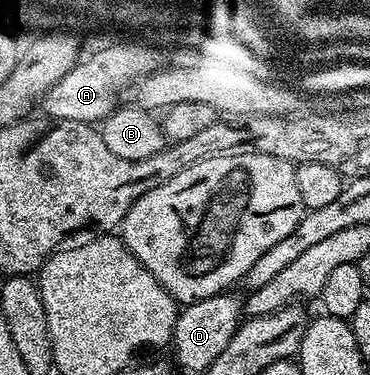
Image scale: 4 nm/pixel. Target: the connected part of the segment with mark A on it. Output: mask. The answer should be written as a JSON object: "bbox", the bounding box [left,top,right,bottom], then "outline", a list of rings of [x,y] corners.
{"bbox":[40,41,163,123],"outline":[[[118,41],[115,45],[106,45],[99,53],[90,58],[79,60],[78,64],[60,79],[46,93],[40,102],[48,116],[59,121],[89,121],[102,123],[111,113],[119,108],[122,92],[126,88],[137,86],[142,78],[150,73],[156,73],[163,68],[162,53],[150,45],[141,45],[138,41]]]}

